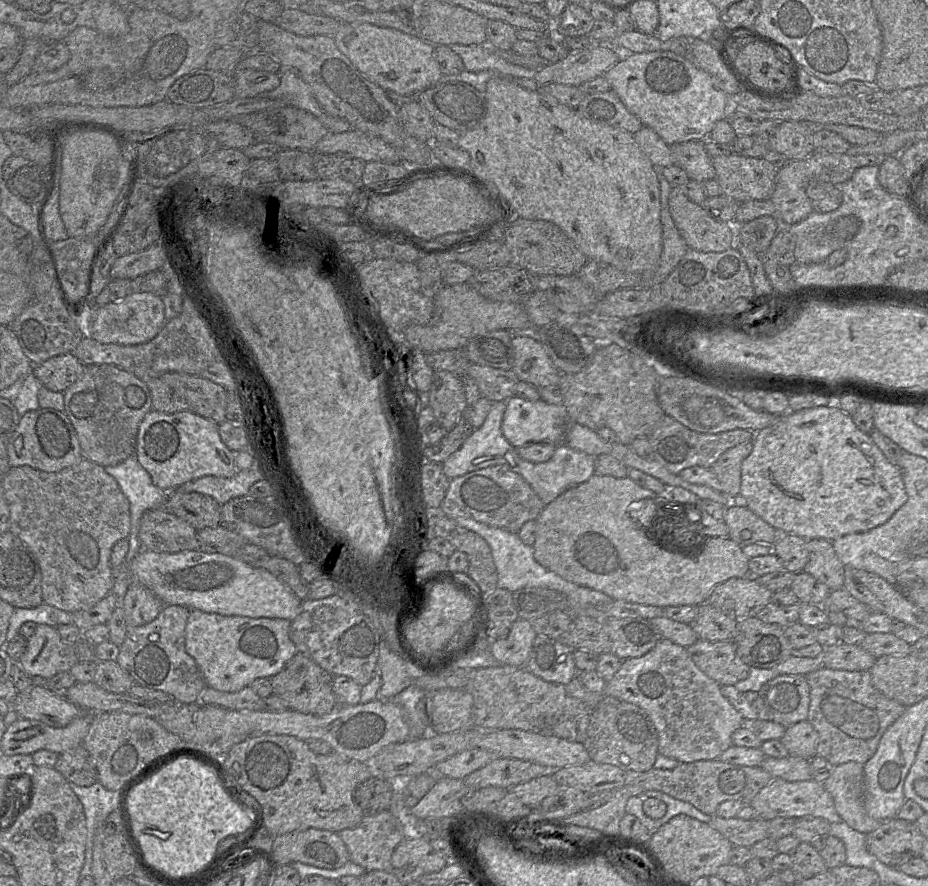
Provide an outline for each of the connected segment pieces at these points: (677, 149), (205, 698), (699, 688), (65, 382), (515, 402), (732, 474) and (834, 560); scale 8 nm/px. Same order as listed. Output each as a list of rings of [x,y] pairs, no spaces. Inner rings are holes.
[[[690,140],[669,145],[674,165],[681,167],[689,179],[702,183],[715,179],[712,158],[707,153],[704,142]]]
[[[205,686],[199,702],[234,710],[263,710],[263,699],[250,686],[237,692],[223,692]]]
[[[661,639],[657,644],[646,654],[641,657],[630,658],[622,660],[621,667],[612,677],[606,682],[603,695],[609,695],[618,699],[633,703],[646,711],[651,721],[653,722],[658,733],[658,753],[673,758],[680,763],[689,763],[699,760],[713,760],[718,759],[719,756],[732,745],[732,735],[739,729],[743,722],[741,714],[729,703],[729,701],[721,693],[721,685],[709,678],[703,671],[701,671],[693,660],[690,658],[687,648],[673,643],[668,639]]]
[[[73,353],[54,356],[33,367],[33,374],[44,387],[64,392],[84,373],[86,366]]]
[[[512,396],[506,401],[501,424],[504,437],[515,448],[528,443],[547,442],[555,445],[564,443],[564,435],[568,423],[568,413],[563,404],[549,404],[542,399],[529,401],[518,396]]]
[[[752,441],[734,446],[721,454],[711,467],[721,483],[722,493],[731,501],[739,500],[741,464],[752,451],[752,447]]]
[[[822,538],[807,540],[809,561],[804,568],[830,590],[843,588],[844,565],[840,561],[832,542]]]

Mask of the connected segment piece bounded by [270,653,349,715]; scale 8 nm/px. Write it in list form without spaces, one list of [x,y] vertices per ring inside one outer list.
[[[296,653],[281,669],[281,671],[275,676],[271,677],[271,684],[273,688],[273,694],[280,697],[288,704],[288,709],[292,709],[305,714],[313,715],[325,715],[334,712],[340,706],[349,706],[341,705],[337,696],[332,689],[332,680],[333,676],[314,662],[308,656],[305,656],[301,653]]]

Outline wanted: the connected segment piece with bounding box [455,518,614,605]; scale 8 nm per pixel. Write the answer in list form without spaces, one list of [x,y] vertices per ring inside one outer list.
[[[455,518],[455,521],[459,526],[480,535],[488,543],[497,569],[497,588],[506,589],[511,593],[525,587],[549,588],[564,593],[569,599],[580,604],[606,605],[614,601],[602,592],[569,582],[541,566],[534,558],[533,546],[523,543],[518,533],[491,527],[472,518]]]

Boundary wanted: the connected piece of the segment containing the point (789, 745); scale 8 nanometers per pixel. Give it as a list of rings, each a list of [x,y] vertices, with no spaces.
[[[808,720],[787,727],[781,738],[788,755],[811,759],[816,755],[818,733]]]

